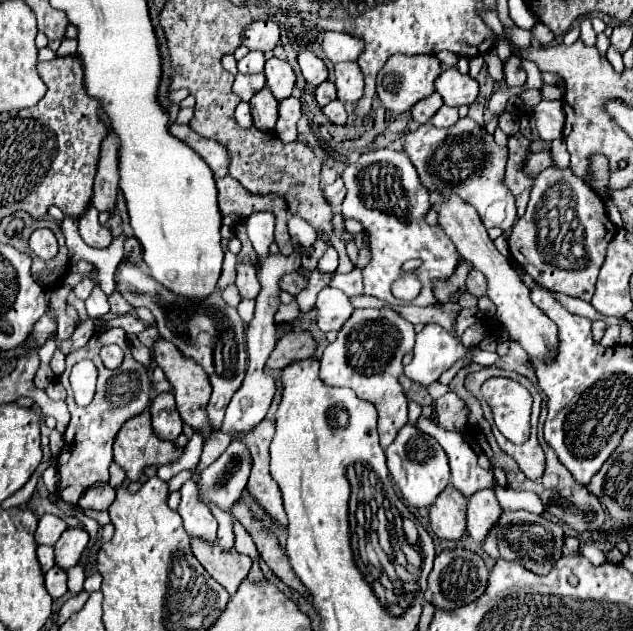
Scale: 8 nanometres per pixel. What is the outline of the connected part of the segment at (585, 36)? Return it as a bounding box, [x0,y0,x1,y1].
[580,19,596,45]

